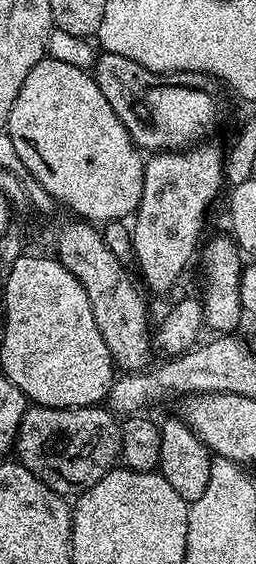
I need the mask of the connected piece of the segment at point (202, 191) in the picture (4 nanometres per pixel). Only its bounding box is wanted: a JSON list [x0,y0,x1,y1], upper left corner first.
[132,141,224,294]

